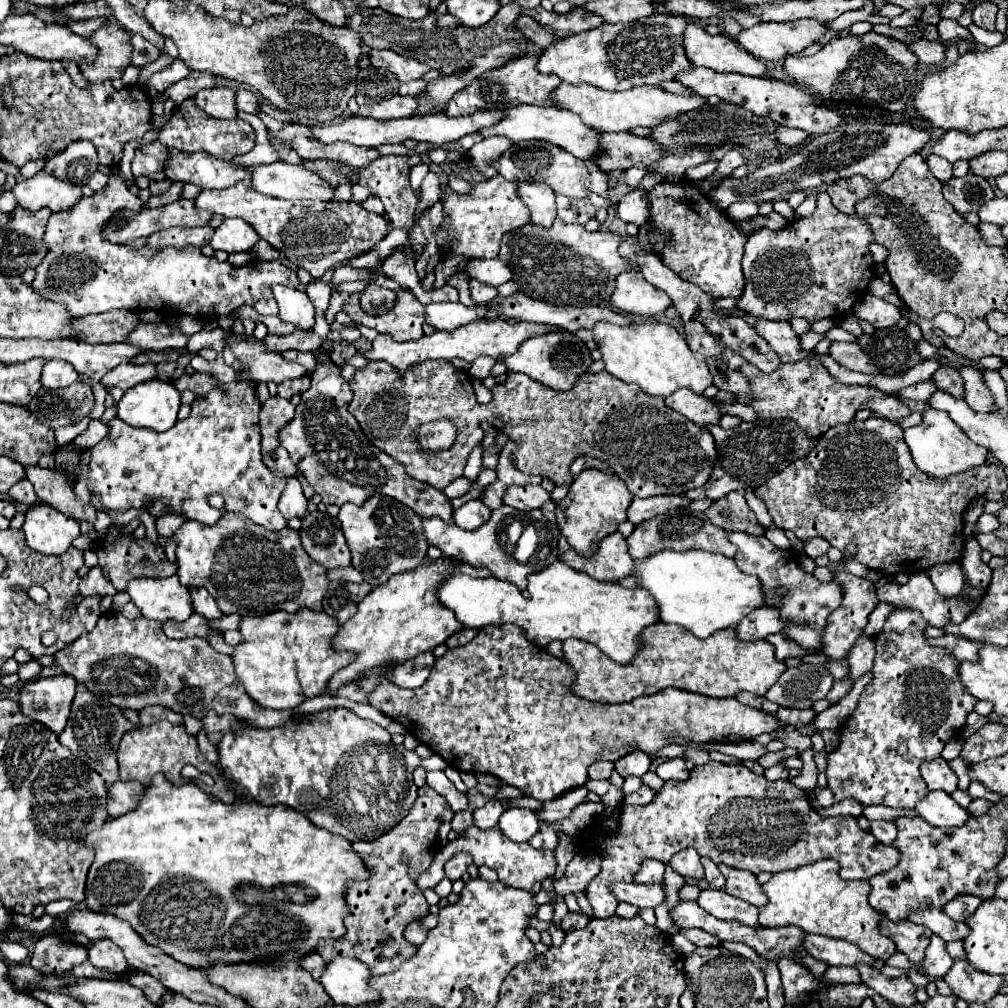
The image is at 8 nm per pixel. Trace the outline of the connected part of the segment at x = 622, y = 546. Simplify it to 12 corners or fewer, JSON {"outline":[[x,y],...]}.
{"outline":[[619,531],[591,557],[575,549],[559,559],[599,581],[623,579],[635,563]]}

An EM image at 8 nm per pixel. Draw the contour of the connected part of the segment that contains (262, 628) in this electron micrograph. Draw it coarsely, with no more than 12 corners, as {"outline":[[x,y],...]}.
{"outline":[[315,611],[241,617],[237,681],[267,709],[325,693],[351,655]]}

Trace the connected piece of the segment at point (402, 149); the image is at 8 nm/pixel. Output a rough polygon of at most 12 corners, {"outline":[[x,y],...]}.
{"outline":[[383,144],[375,148],[382,156],[414,155],[403,144]]}

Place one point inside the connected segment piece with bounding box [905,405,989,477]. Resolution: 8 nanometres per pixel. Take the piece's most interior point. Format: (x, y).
(938, 446)

